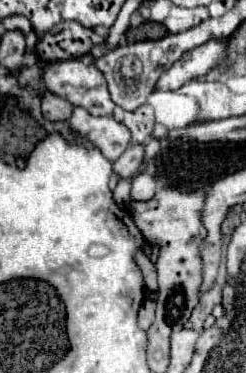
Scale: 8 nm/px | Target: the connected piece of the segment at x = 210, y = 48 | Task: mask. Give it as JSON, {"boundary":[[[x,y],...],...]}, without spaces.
{"boundary":[[[228,39],[224,41],[208,41],[206,45],[200,45],[192,51],[186,51],[182,59],[178,59],[162,77],[156,81],[154,91],[172,91],[180,89],[184,83],[190,83],[192,79],[198,79],[206,75],[214,65],[218,65],[226,55]]]}

